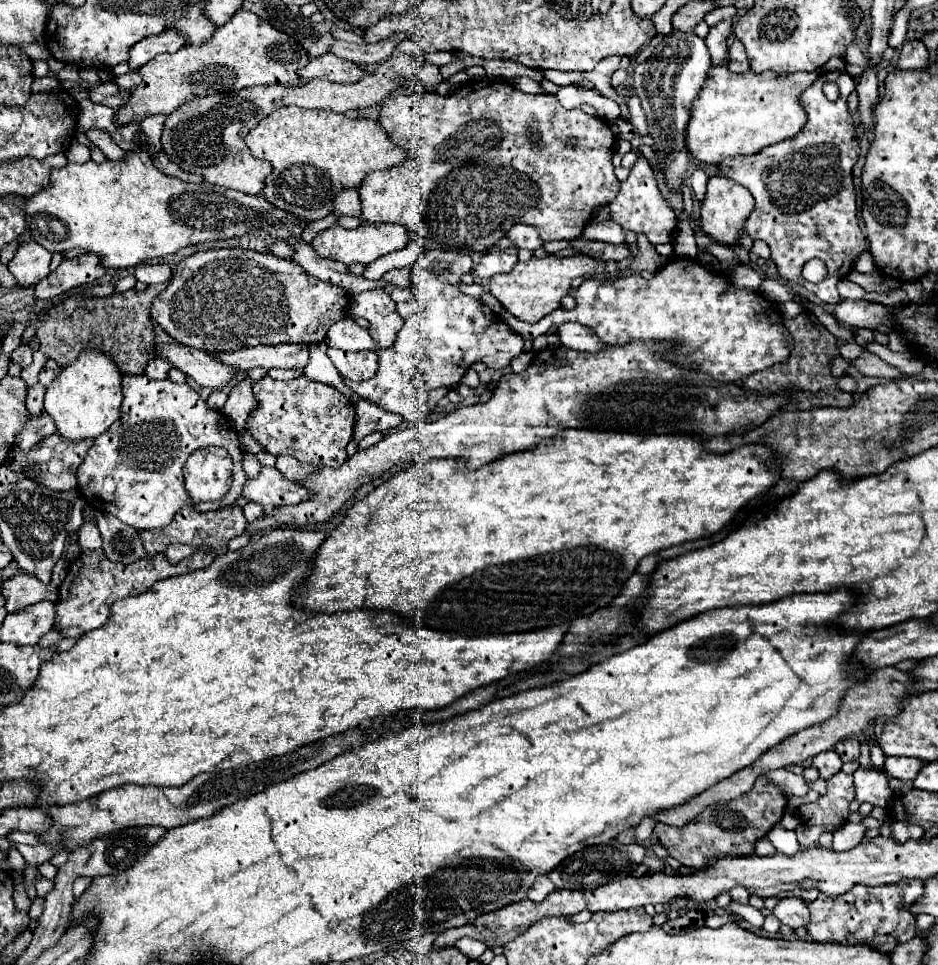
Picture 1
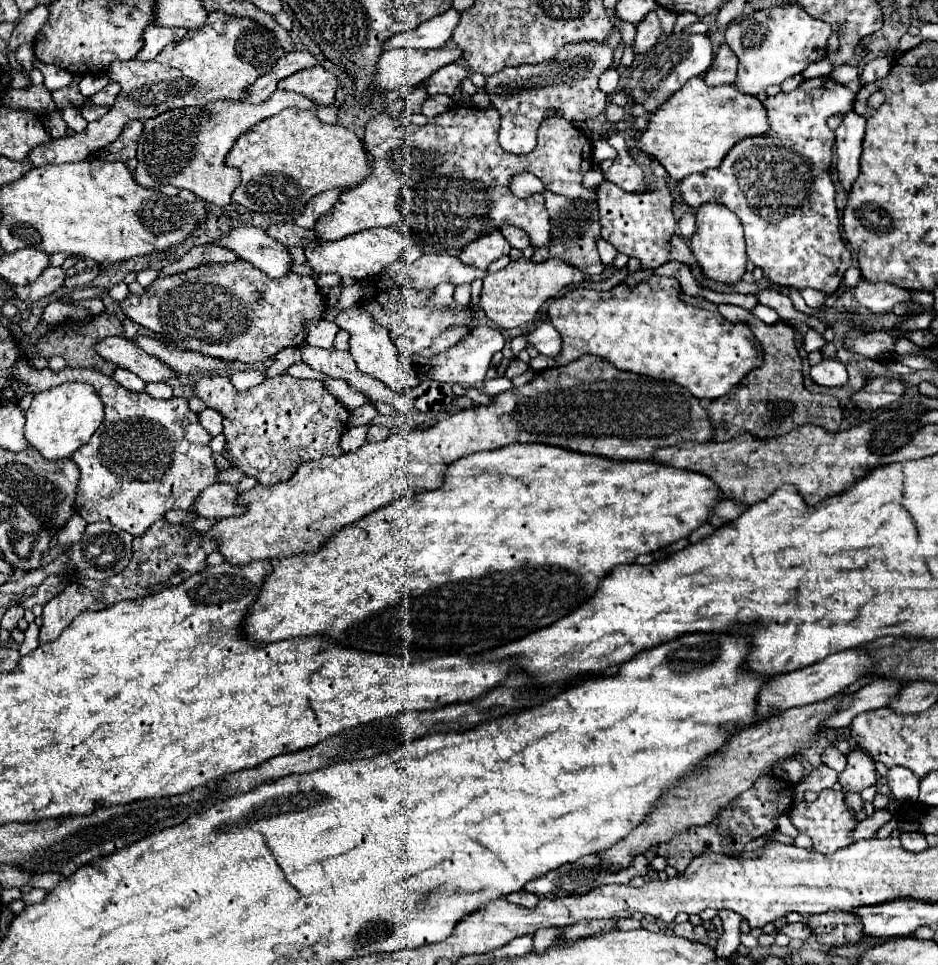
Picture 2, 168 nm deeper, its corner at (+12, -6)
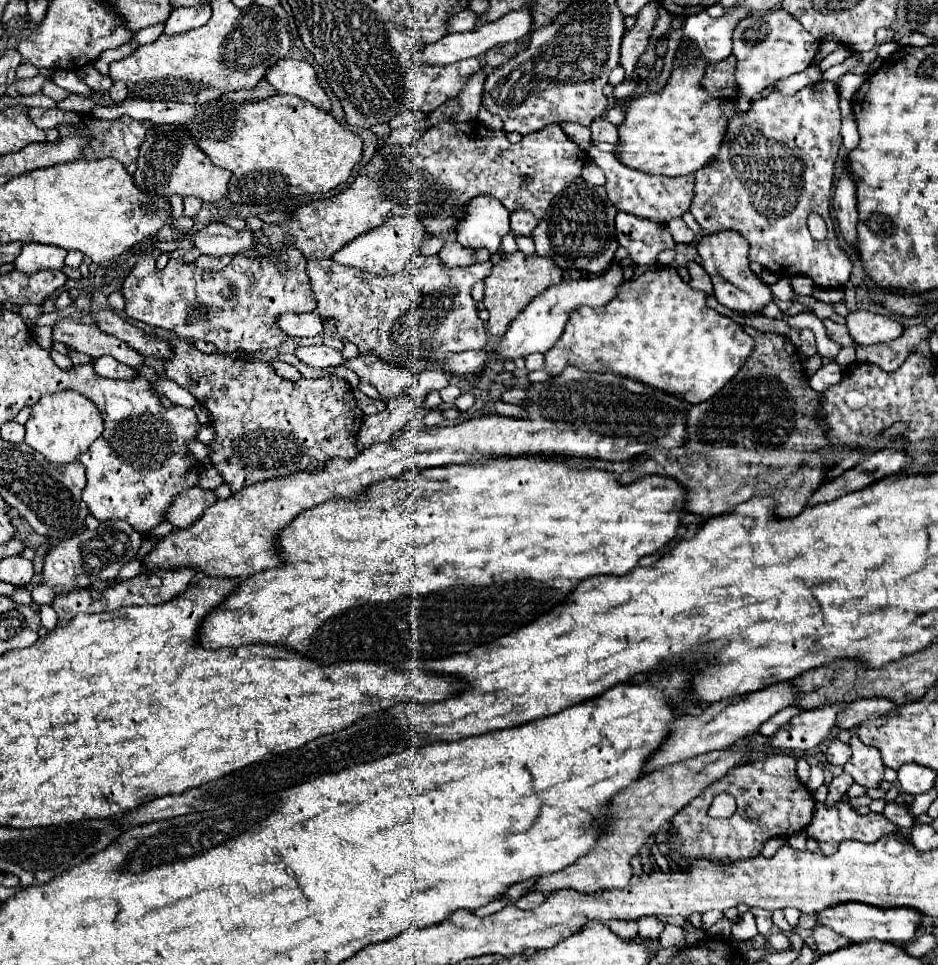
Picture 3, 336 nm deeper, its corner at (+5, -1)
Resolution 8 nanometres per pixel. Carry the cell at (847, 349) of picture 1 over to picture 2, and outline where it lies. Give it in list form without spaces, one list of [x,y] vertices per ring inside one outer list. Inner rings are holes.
[[[822,360],[820,364],[812,366],[810,378],[818,386],[832,388],[832,386],[844,386],[848,380],[848,372],[844,364],[838,360]]]

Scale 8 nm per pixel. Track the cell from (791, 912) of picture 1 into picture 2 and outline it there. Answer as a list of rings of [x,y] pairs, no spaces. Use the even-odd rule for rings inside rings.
[[[798,922],[798,924],[786,924],[780,932],[786,934],[786,936],[790,936],[790,938],[798,938],[798,940],[806,940],[806,938],[810,938],[810,934],[812,934],[810,926],[806,926],[806,924],[802,924],[802,922]]]

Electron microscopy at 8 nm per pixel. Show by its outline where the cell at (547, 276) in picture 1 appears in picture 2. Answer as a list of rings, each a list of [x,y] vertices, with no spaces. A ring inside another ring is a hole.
[[[526,258],[510,262],[506,268],[488,274],[484,278],[484,288],[480,294],[480,308],[486,312],[486,318],[496,324],[500,330],[512,330],[512,328],[524,328],[524,324],[530,324],[536,320],[536,314],[544,306],[546,300],[556,298],[562,288],[568,284],[580,284],[584,280],[584,274],[574,268],[566,266],[566,262],[550,258],[546,262],[532,262]]]

